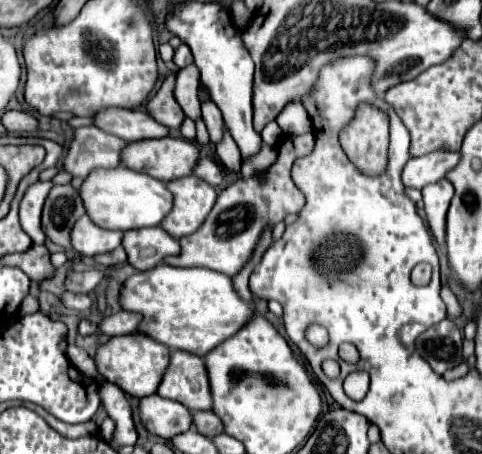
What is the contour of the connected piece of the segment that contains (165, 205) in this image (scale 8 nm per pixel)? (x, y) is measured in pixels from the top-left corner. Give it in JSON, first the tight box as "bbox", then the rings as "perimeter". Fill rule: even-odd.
{"bbox":[78,165,172,231],"perimeter":[[[118,165],[114,169],[94,169],[84,179],[78,193],[84,203],[86,215],[102,229],[128,231],[140,227],[154,227],[172,209],[172,193],[168,193],[162,181],[146,173],[132,171],[124,165]]]}

